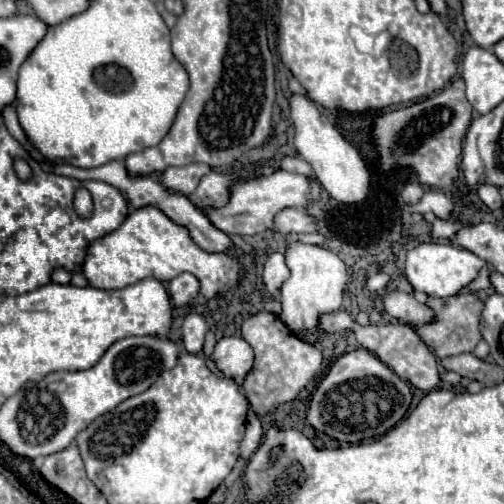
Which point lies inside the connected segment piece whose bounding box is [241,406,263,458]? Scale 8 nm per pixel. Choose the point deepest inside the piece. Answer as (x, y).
(254, 432)

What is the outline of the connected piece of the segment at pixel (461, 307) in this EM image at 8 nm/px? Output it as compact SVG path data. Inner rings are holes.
M461 292L449 298L429 298L427 306L431 306L435 310L435 322L427 324L427 326L413 326L417 330L417 334L421 336L421 340L437 354L437 358L449 358L449 356L459 356L463 352L473 352L477 342L481 340L481 332L479 332L479 316L483 310L483 302L469 294L469 292Z

